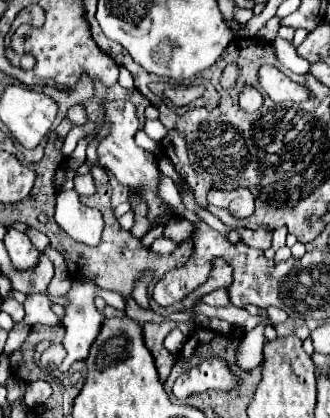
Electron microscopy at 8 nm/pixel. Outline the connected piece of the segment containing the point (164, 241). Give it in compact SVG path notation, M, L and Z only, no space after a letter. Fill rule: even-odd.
M159 238L151 244L151 250L157 252L157 254L171 254L177 246L179 246L179 242L175 242L171 238Z

